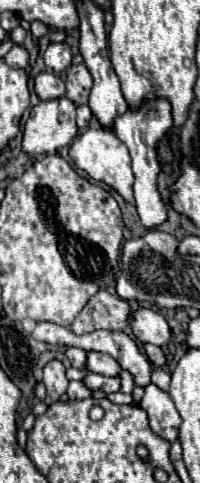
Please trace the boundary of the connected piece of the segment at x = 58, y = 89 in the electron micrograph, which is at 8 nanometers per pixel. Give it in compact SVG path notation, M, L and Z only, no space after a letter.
M42 71L34 79L34 91L40 101L50 101L50 99L60 99L66 97L66 85L64 81L52 73L52 71Z

